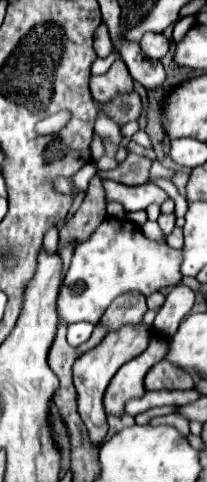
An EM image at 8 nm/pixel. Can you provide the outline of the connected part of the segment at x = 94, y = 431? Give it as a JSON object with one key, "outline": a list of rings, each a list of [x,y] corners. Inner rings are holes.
{"outline":[[[136,324],[132,328],[120,328],[116,332],[106,334],[106,338],[92,350],[88,350],[86,354],[82,354],[76,364],[74,364],[74,384],[78,390],[78,412],[82,416],[82,422],[88,428],[90,440],[100,444],[108,432],[108,424],[106,424],[106,412],[102,408],[102,396],[106,386],[110,384],[112,376],[120,370],[122,364],[126,364],[128,360],[136,358],[138,354],[144,352],[144,348],[148,346],[152,338],[152,328],[146,328],[144,324]]]}

